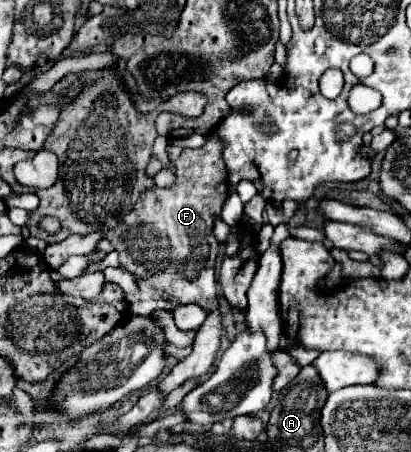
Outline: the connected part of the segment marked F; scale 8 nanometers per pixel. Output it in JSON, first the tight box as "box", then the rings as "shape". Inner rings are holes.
{"box":[107,138,227,394],"shape":[[[207,138],[201,148],[185,148],[181,156],[173,162],[177,172],[177,182],[173,188],[153,188],[139,196],[133,210],[125,216],[125,224],[117,230],[107,232],[107,240],[119,252],[119,262],[127,268],[137,284],[139,294],[127,296],[129,310],[133,314],[151,314],[153,310],[171,311],[175,304],[199,304],[208,311],[208,316],[197,330],[193,352],[181,360],[173,370],[159,382],[159,390],[169,394],[181,386],[187,378],[205,376],[221,346],[221,310],[219,292],[215,282],[215,262],[217,262],[217,240],[211,232],[213,218],[221,214],[221,206],[227,194],[227,168],[221,158],[221,142]],[[151,288],[167,290],[169,300],[157,296]]]}

